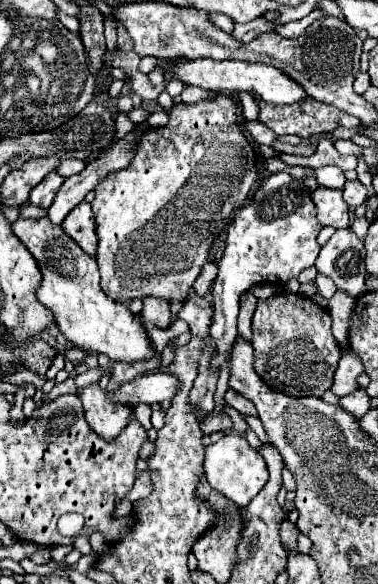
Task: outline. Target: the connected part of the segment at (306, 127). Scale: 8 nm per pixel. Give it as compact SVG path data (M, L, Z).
M305 97L301 103L293 103L289 107L273 107L271 103L259 103L259 107L259 121L277 135L313 137L337 127L355 127L361 123L357 117L337 111L337 107L329 107L313 97Z

